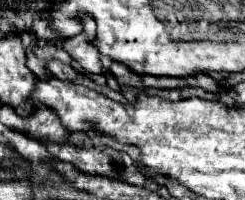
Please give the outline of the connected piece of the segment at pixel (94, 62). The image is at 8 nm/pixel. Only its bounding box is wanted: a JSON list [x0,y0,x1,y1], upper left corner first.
[63,18,103,74]

